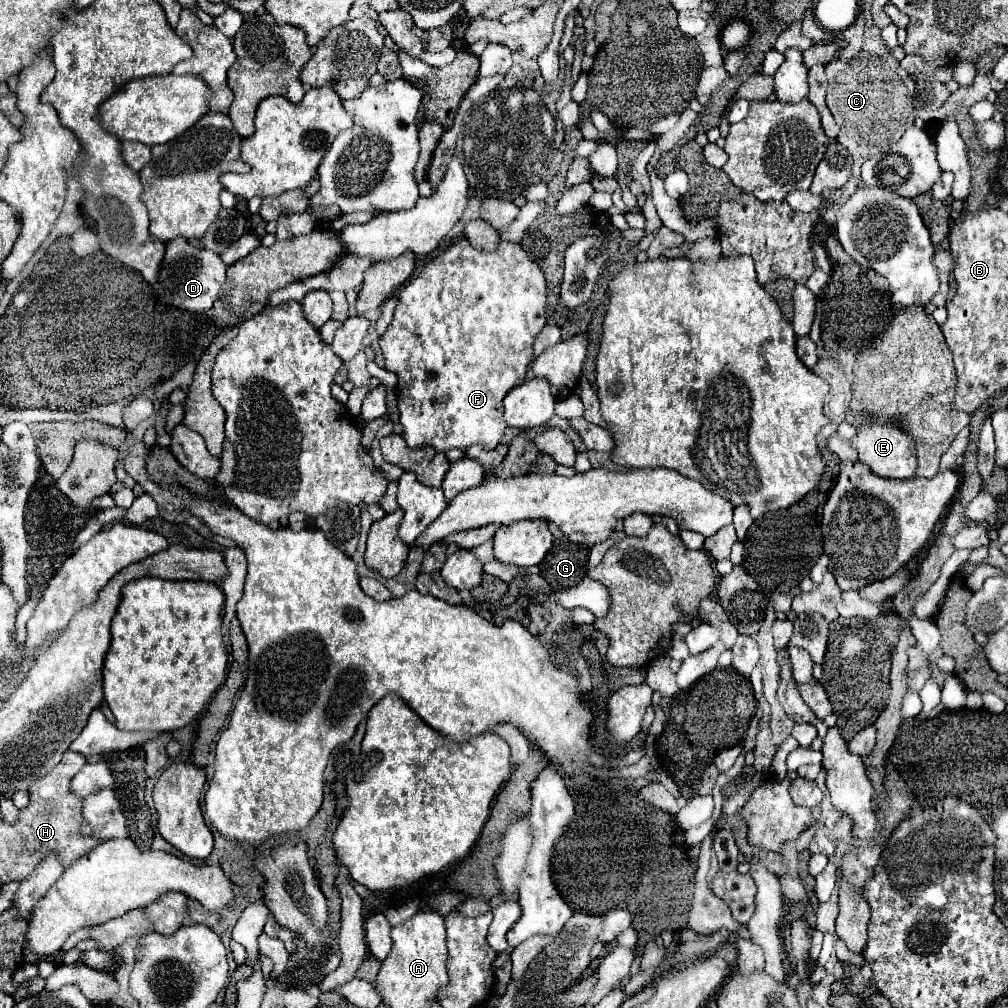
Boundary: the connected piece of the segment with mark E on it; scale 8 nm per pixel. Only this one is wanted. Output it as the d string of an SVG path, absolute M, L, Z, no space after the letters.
M848 415L848 421L856 425L858 435L852 439L852 447L858 451L858 461L868 465L872 473L880 477L898 477L898 479L912 479L916 475L916 447L908 435L898 431L892 423L874 423L874 425L862 425L856 423L852 415Z

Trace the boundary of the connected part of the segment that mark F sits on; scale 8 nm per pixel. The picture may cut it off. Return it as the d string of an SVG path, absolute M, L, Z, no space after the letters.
M460 239L454 245L450 245L446 251L442 251L438 257L434 257L422 269L422 273L416 279L406 283L400 297L398 297L398 307L396 307L394 319L392 319L388 331L380 339L380 347L382 347L382 353L386 357L386 369L398 373L396 395L398 395L400 423L404 425L404 441L408 443L408 447L414 449L420 445L430 445L442 453L446 453L448 449L454 449L454 447L466 451L474 443L482 443L488 449L496 447L500 443L504 429L506 429L506 421L502 417L504 415L502 399L506 397L506 391L510 391L514 385L522 383L526 377L528 365L534 359L532 343L534 343L538 331L542 331L542 327L546 325L544 311L546 311L546 279L544 279L544 273L538 267L538 263L534 263L518 243L510 243L510 241L502 241L502 247L496 251L480 251L480 249L474 249L468 239Z

